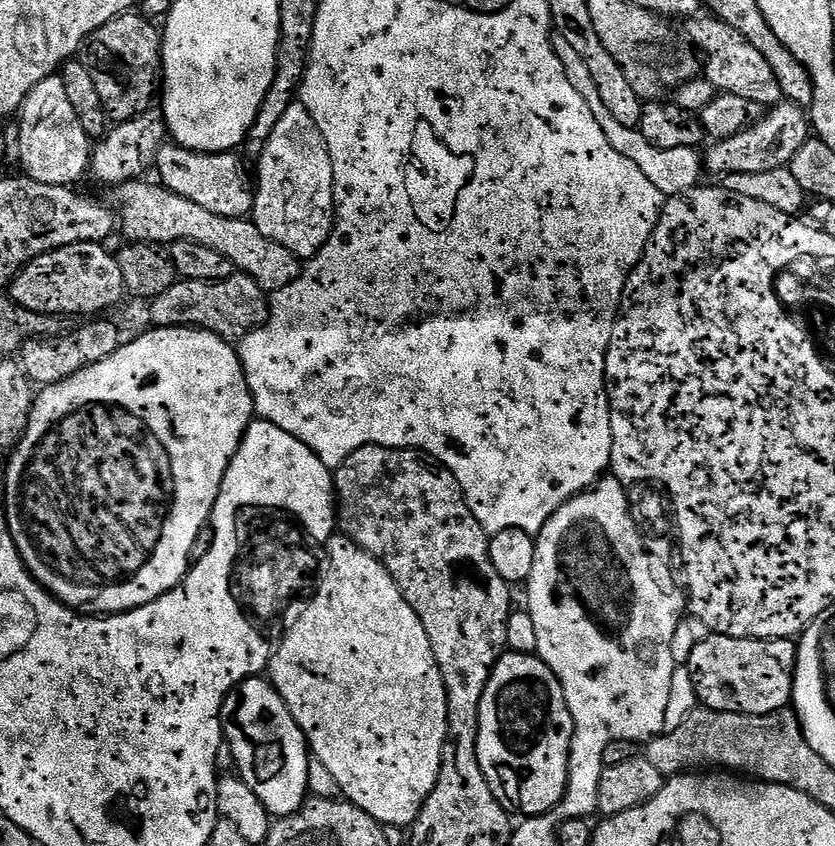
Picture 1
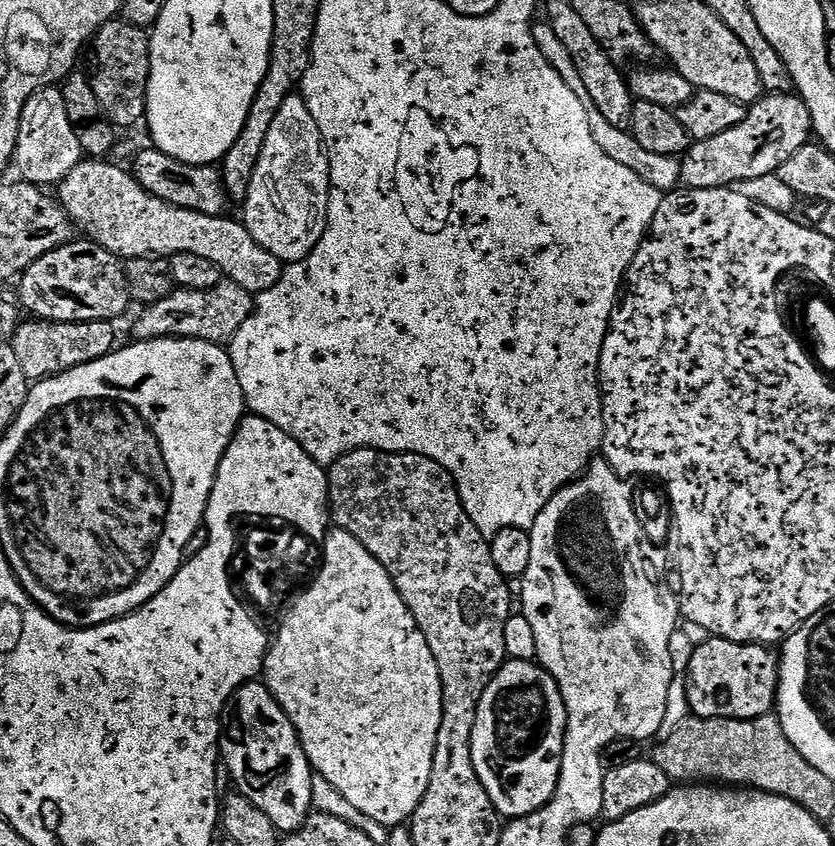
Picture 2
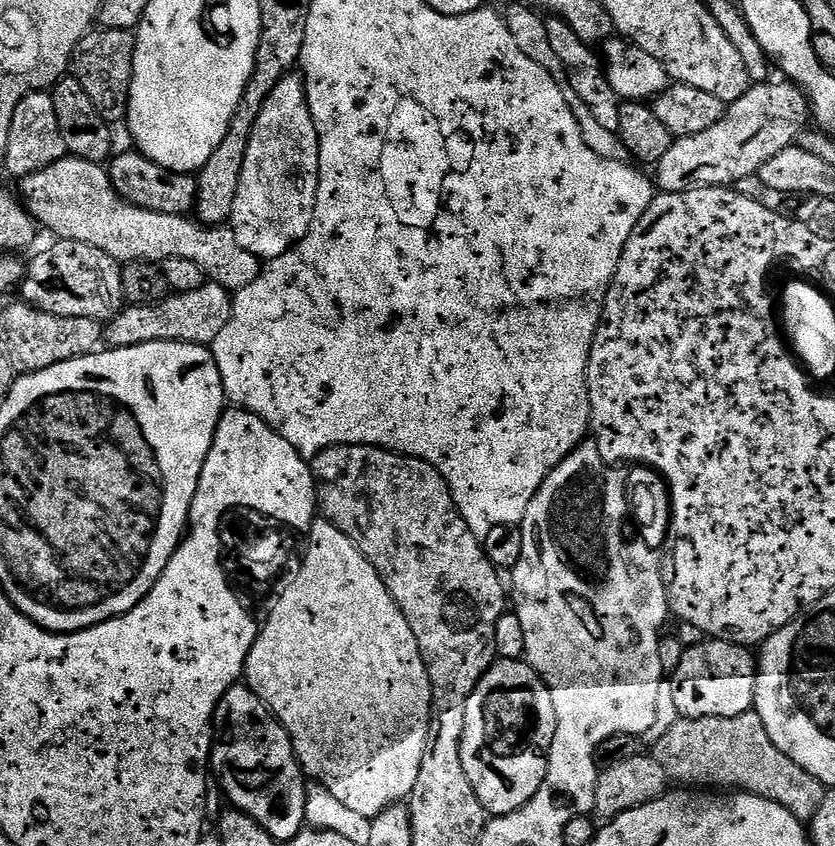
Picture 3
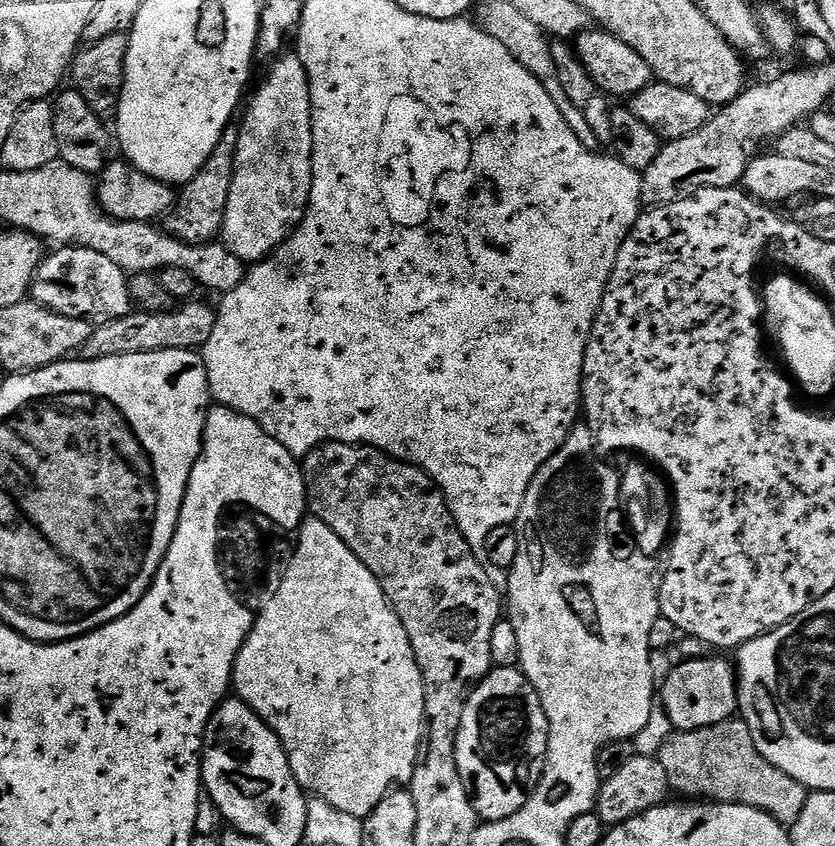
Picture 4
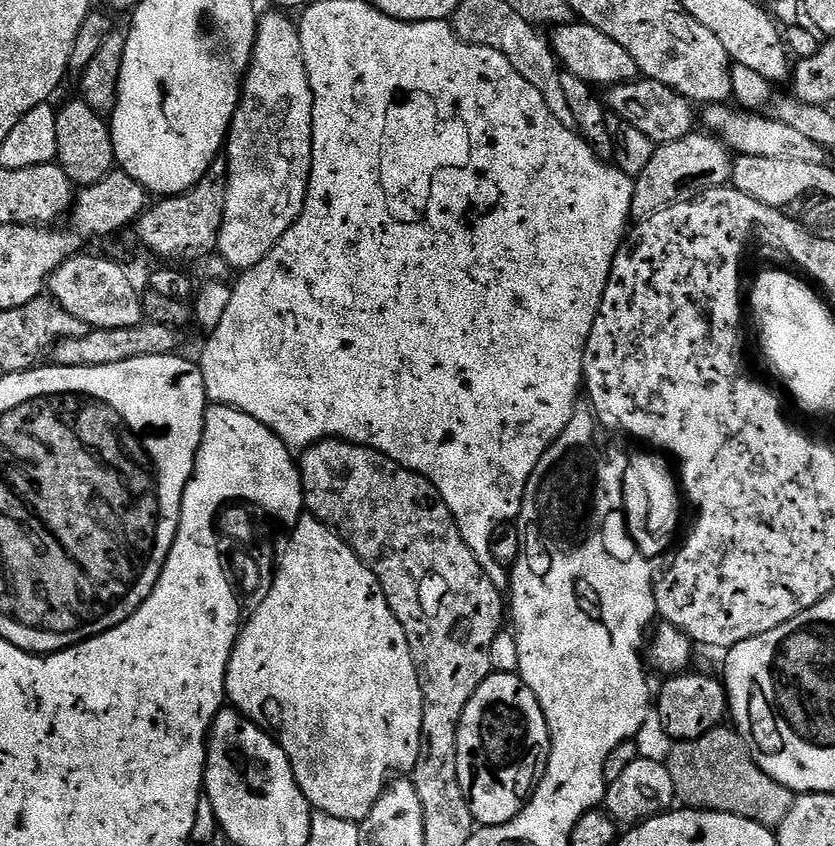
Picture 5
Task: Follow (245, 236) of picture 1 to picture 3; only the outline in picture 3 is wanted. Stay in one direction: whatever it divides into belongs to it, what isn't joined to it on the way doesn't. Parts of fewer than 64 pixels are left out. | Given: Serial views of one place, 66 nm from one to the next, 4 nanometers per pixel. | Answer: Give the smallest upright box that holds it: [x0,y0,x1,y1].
[18,154,262,294]

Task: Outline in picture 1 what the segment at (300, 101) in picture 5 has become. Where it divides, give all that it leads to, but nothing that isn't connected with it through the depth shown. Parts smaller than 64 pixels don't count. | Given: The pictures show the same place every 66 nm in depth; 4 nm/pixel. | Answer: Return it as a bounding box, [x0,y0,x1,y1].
[251,102,334,258]

